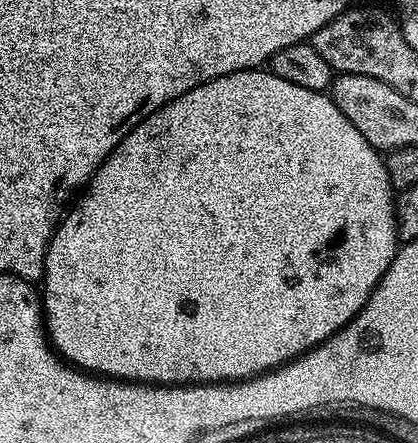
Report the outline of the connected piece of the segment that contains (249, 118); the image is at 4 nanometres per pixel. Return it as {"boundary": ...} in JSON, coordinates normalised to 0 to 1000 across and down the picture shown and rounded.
{"boundary":[[[636,153],[579,156],[548,169],[529,169],[507,183],[481,187],[462,196],[462,205],[443,205],[411,228],[397,228],[366,260],[349,264],[337,278],[328,278],[280,323],[280,332],[249,359],[242,377],[218,397],[203,424],[196,429],[189,463],[172,460],[158,474],[156,488],[132,512],[132,528],[122,533],[122,544],[112,553],[112,571],[103,578],[103,632],[98,637],[98,677],[103,682],[103,713],[108,718],[108,740],[112,758],[122,772],[124,788],[160,817],[163,824],[179,826],[220,847],[244,847],[258,856],[282,856],[287,860],[318,860],[325,865],[349,865],[354,869],[502,869],[529,860],[584,860],[591,851],[617,851],[622,842],[639,842],[648,833],[677,824],[687,815],[718,806],[725,797],[737,797],[770,770],[782,770],[806,747],[816,747],[842,725],[873,693],[883,666],[902,648],[902,639],[921,621],[931,594],[940,594],[947,569],[959,551],[955,526],[945,519],[945,449],[947,438],[935,422],[935,406],[926,393],[923,361],[911,352],[909,339],[897,336],[825,269],[825,260],[806,244],[801,230],[792,226],[780,208],[761,210],[739,205],[739,196],[711,196],[711,187],[689,187],[684,178],[663,178]]]}

